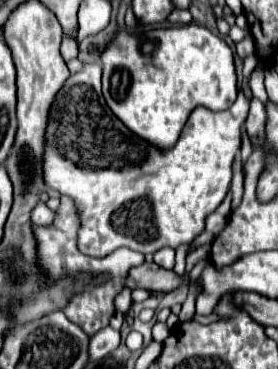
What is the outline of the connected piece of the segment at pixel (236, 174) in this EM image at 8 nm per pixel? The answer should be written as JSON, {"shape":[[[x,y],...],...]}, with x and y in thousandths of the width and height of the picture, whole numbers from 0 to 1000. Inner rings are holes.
{"shape":[[[856,417],[838,442],[838,480],[831,493],[835,523],[835,566],[845,566],[863,556],[878,512],[874,512],[874,474],[871,474],[871,431]]]}

